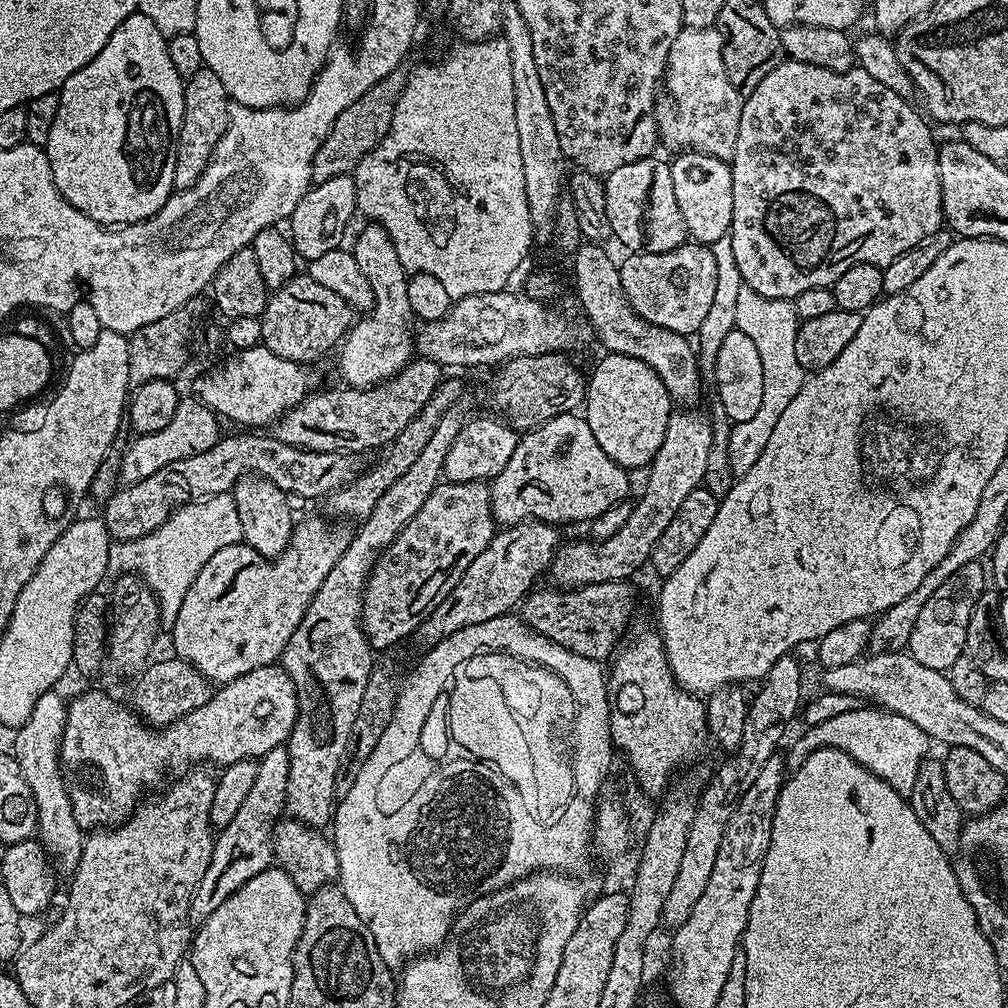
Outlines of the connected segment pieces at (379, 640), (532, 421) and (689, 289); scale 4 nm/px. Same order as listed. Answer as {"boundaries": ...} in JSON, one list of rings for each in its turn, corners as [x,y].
{"boundaries":[[[[485,481],[437,484],[430,498],[422,502],[422,510],[410,518],[402,534],[398,534],[398,538],[394,538],[394,542],[390,542],[390,546],[377,555],[372,565],[372,573],[368,576],[364,590],[360,627],[368,636],[368,643],[373,649],[392,648],[399,640],[407,636],[409,639],[416,627],[439,606],[442,598],[446,598],[446,594],[458,586],[462,574],[466,574],[466,566],[470,566],[470,562],[474,562],[474,558],[486,550],[497,531],[497,522],[492,517],[492,490]]],[[[547,352],[546,354],[542,354],[541,356],[515,356],[513,360],[507,361],[499,369],[500,377],[496,380],[496,389],[492,392],[492,404],[497,408],[495,411],[499,413],[501,417],[506,418],[507,423],[511,424],[513,428],[517,430],[531,430],[534,428],[541,428],[546,421],[554,419],[555,416],[561,416],[562,414],[566,414],[567,412],[576,412],[577,409],[585,403],[586,400],[586,376],[585,373],[580,373],[576,370],[575,366],[571,364],[570,361],[565,357],[567,355],[561,354],[559,352]]],[[[686,242],[682,247],[663,251],[662,254],[646,254],[645,252],[629,253],[620,265],[620,281],[624,296],[630,306],[646,322],[660,326],[679,336],[691,337],[708,320],[712,307],[717,307],[714,298],[716,291],[716,260],[709,245]]]]}

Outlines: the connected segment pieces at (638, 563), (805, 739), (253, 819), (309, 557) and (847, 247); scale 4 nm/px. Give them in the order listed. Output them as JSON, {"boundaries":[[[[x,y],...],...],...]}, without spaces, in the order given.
{"boundaries":[[[[692,410],[673,411],[668,420],[666,438],[646,472],[648,485],[640,501],[632,504],[632,513],[630,518],[626,518],[626,526],[622,526],[622,530],[618,530],[618,534],[609,540],[599,543],[587,539],[576,540],[573,544],[565,543],[557,551],[550,572],[556,575],[555,583],[561,589],[572,590],[598,582],[628,580],[643,564],[645,567],[651,561],[654,546],[658,546],[658,538],[662,538],[666,526],[670,526],[674,514],[678,514],[682,507],[682,502],[686,502],[693,490],[703,485],[706,474],[706,462],[709,461],[712,446],[711,422],[703,411],[688,411]]],[[[861,706],[858,710],[850,710],[846,714],[838,714],[838,718],[830,718],[830,722],[822,722],[818,726],[808,728],[805,736],[800,736],[792,744],[786,755],[789,769],[800,767],[802,761],[816,748],[837,748],[854,758],[866,770],[872,772],[905,798],[911,797],[914,790],[914,778],[918,778],[918,770],[925,760],[929,759],[928,744],[930,738],[910,718],[902,718],[893,712],[886,712],[875,706]]],[[[281,746],[270,750],[265,756],[258,760],[258,778],[254,781],[254,786],[250,789],[250,794],[242,802],[242,807],[238,809],[238,814],[234,814],[234,819],[230,821],[230,826],[219,829],[215,837],[216,845],[210,858],[210,866],[206,866],[206,874],[202,882],[192,893],[192,905],[190,906],[189,921],[203,922],[214,910],[230,898],[230,894],[237,892],[245,882],[254,878],[254,874],[262,874],[273,863],[274,853],[272,850],[272,825],[285,815],[288,803],[288,779],[290,778],[290,758],[287,747]]],[[[312,516],[293,527],[292,541],[278,557],[258,554],[258,550],[245,543],[218,550],[218,554],[214,554],[214,558],[210,558],[210,562],[198,570],[198,578],[194,578],[188,587],[182,610],[178,610],[176,619],[171,623],[175,655],[190,662],[216,686],[229,684],[234,678],[242,678],[242,674],[250,674],[250,670],[276,664],[283,657],[290,634],[298,630],[298,622],[302,622],[314,594],[318,594],[326,574],[330,574],[334,562],[338,562],[338,558],[342,558],[350,546],[353,535],[351,527],[348,529],[340,524],[327,524],[322,517]]],[[[787,58],[774,66],[774,70],[770,70],[770,74],[766,74],[766,78],[758,82],[753,92],[743,97],[742,118],[738,122],[738,142],[730,161],[734,186],[734,214],[730,233],[738,273],[745,285],[762,294],[762,298],[795,301],[796,296],[806,290],[831,288],[855,264],[876,264],[883,269],[894,262],[898,254],[906,254],[906,250],[918,246],[923,240],[928,240],[934,233],[941,231],[945,219],[942,210],[942,182],[938,180],[938,140],[932,137],[932,132],[928,129],[929,121],[919,111],[916,113],[908,102],[894,90],[882,86],[878,78],[870,78],[870,74],[863,72],[859,66],[853,66],[848,72],[835,72]]]]}

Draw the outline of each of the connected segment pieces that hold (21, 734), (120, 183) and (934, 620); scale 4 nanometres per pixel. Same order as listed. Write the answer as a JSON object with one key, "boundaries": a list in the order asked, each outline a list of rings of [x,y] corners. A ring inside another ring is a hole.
{"boundaries":[[[[53,690],[42,694],[30,710],[30,718],[15,729],[16,749],[14,755],[22,774],[34,794],[36,803],[36,836],[53,861],[60,863],[65,874],[75,872],[80,865],[80,855],[86,839],[80,823],[74,818],[74,806],[70,806],[70,794],[66,790],[64,771],[60,769],[60,739],[64,733],[68,704]]],[[[138,10],[130,14],[130,18],[126,18],[126,22],[122,22],[122,26],[114,30],[114,34],[110,34],[110,42],[106,42],[106,46],[102,46],[102,50],[98,50],[95,58],[86,62],[86,66],[82,66],[78,74],[70,74],[70,78],[66,78],[66,82],[59,90],[58,115],[54,117],[54,126],[50,126],[50,138],[46,151],[52,177],[62,198],[66,198],[70,206],[82,210],[82,214],[86,214],[94,222],[105,226],[137,224],[150,218],[158,210],[162,210],[162,206],[172,197],[174,191],[174,162],[176,161],[176,143],[180,141],[180,127],[184,121],[185,83],[186,81],[178,74],[178,70],[174,70],[174,62],[170,62],[168,40],[162,34],[162,30],[158,30],[158,26],[154,26],[154,22],[150,22],[150,18],[146,18],[144,12]]],[[[981,561],[966,562],[930,594],[926,606],[922,606],[922,614],[918,614],[918,622],[914,622],[914,634],[910,634],[907,651],[911,652],[922,666],[930,666],[930,670],[947,673],[960,656],[965,655],[966,626],[970,626],[970,614],[986,591],[984,584],[986,568]]]]}

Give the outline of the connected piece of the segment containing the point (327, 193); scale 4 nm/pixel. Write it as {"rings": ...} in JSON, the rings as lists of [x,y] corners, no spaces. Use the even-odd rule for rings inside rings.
{"rings":[[[355,175],[330,178],[321,184],[313,183],[302,202],[294,206],[294,214],[286,224],[297,257],[307,262],[322,258],[322,254],[330,254],[330,250],[341,247],[345,243],[344,235],[348,232],[348,223],[357,212]]]}

